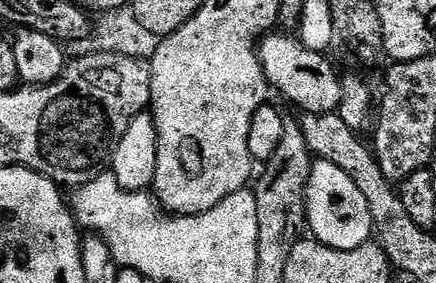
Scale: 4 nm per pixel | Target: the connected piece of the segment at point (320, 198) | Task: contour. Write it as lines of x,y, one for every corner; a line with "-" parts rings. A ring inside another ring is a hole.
316,158
307,186
307,227
326,247
360,247
373,235
368,202
345,171

